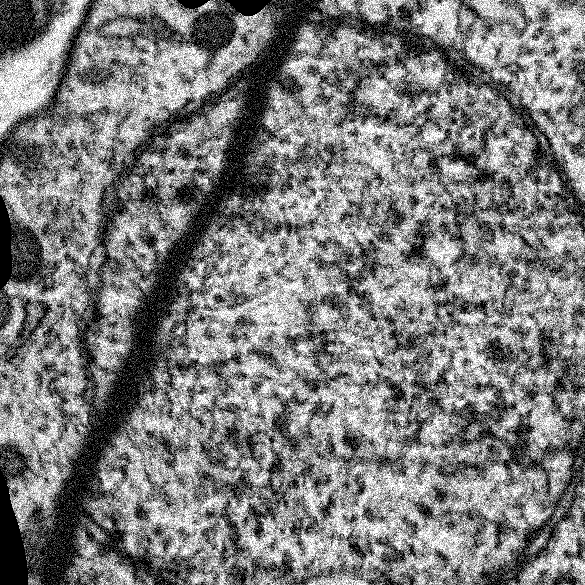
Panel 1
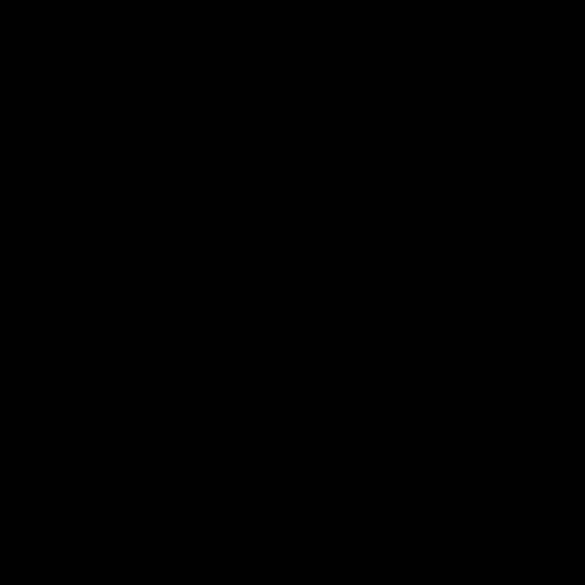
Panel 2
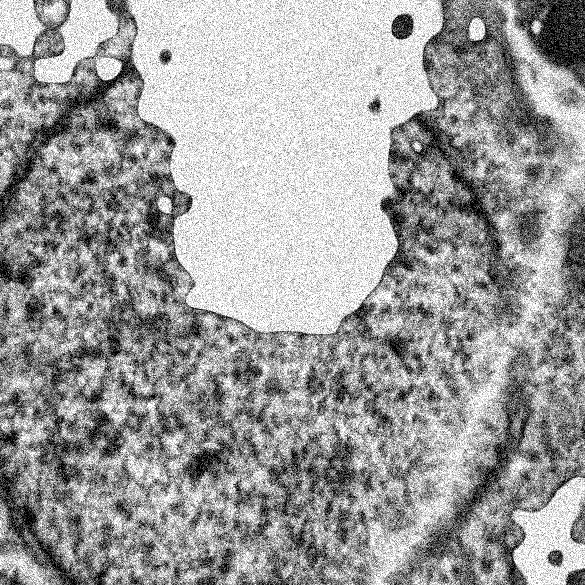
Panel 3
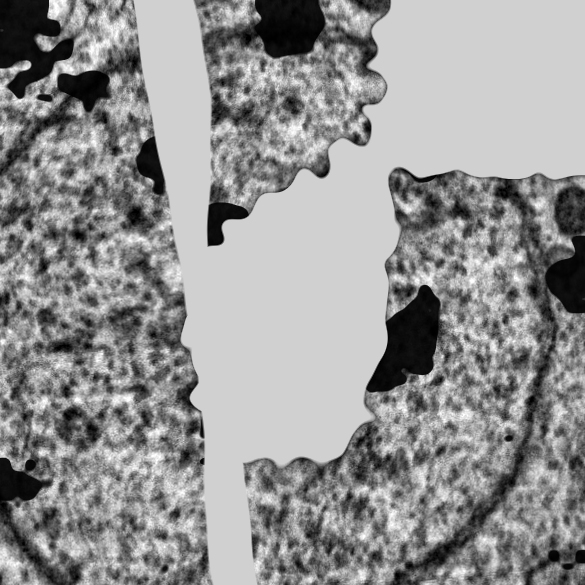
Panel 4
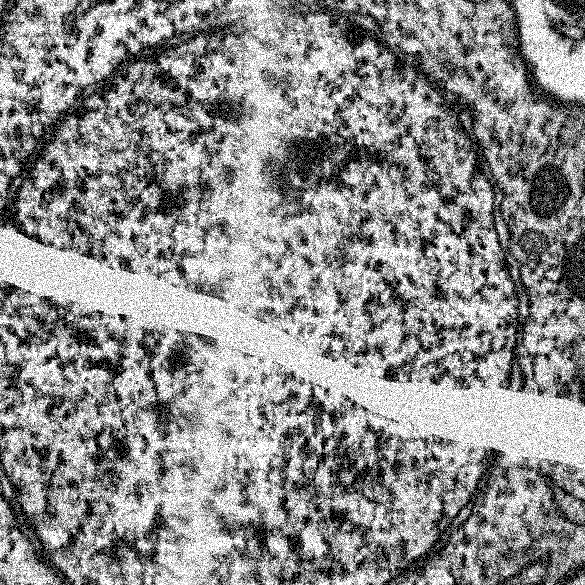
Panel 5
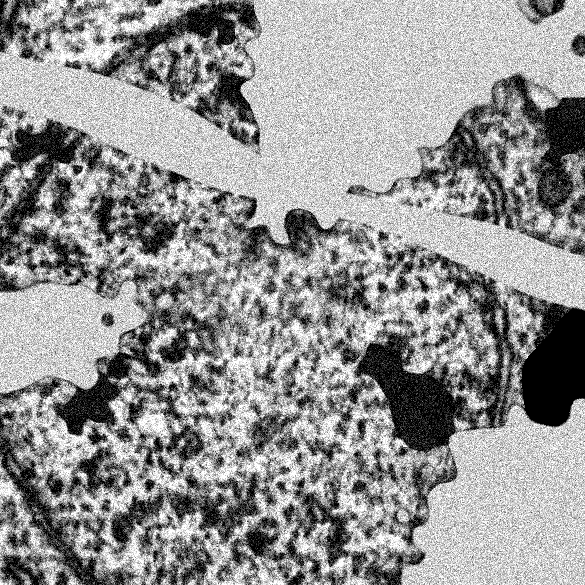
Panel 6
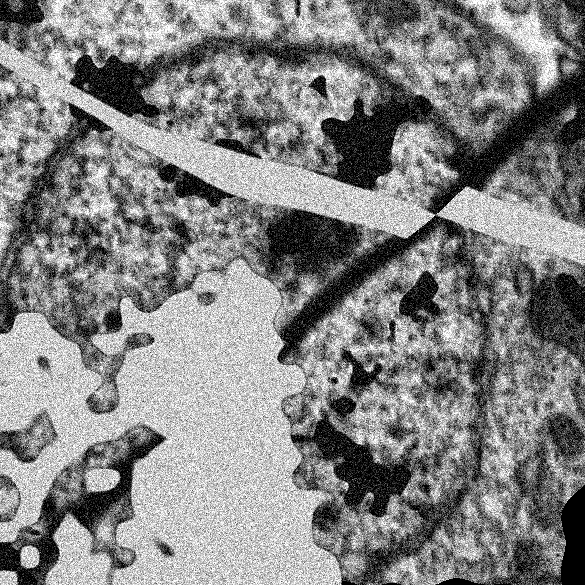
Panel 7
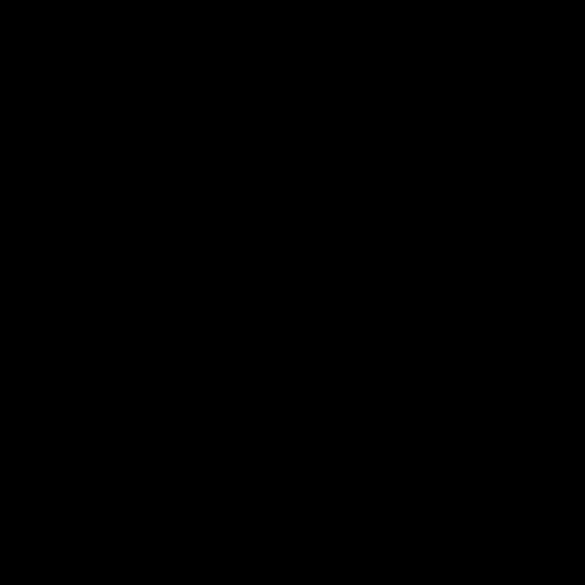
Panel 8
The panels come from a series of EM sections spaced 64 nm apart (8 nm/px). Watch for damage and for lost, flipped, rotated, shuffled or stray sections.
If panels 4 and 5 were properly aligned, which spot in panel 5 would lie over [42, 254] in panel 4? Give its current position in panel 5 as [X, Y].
[89, 235]

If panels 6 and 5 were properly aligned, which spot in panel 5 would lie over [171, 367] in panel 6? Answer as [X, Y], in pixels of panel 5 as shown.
[173, 373]

